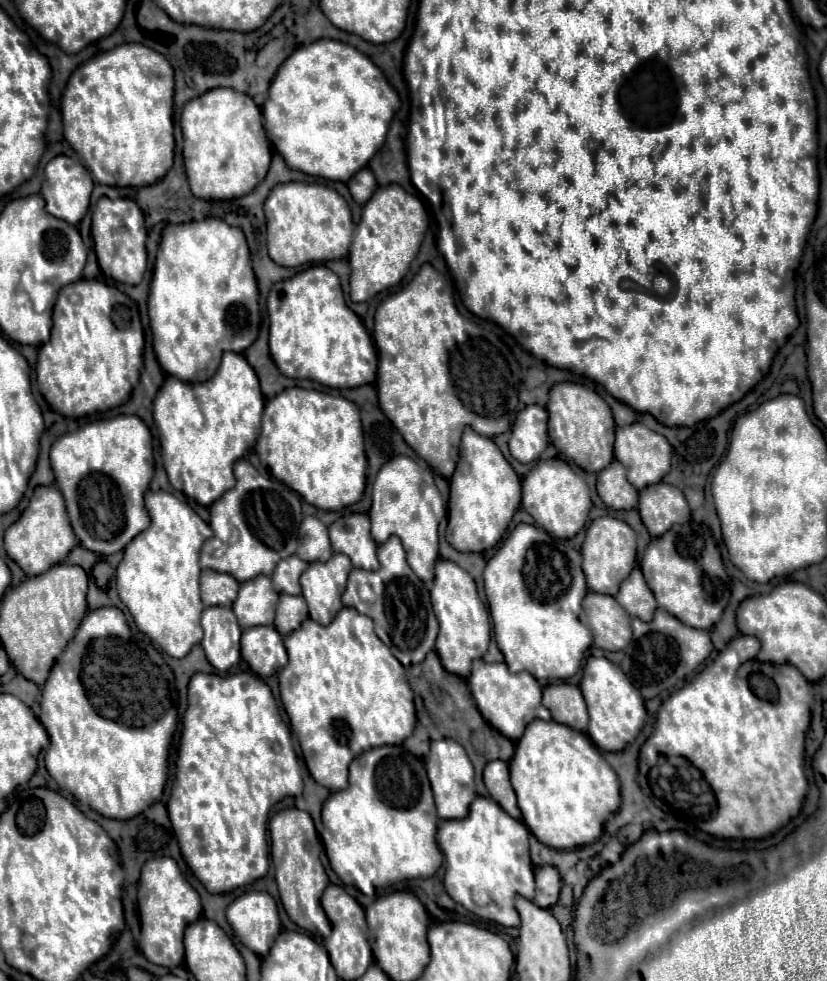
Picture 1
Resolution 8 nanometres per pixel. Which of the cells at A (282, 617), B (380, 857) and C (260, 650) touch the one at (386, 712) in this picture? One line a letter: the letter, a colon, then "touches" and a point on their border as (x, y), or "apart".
A: touches (296, 628)
B: touches (359, 754)
C: touches (287, 655)

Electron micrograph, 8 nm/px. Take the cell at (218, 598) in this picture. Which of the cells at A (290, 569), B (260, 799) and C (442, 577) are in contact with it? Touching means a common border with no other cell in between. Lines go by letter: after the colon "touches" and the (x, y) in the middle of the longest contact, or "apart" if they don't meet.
A: apart
B: apart
C: apart

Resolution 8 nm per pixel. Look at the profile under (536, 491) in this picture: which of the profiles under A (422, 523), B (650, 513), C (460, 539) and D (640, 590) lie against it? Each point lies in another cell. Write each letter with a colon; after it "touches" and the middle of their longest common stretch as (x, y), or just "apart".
A: apart
B: apart
C: touches (520, 492)
D: apart

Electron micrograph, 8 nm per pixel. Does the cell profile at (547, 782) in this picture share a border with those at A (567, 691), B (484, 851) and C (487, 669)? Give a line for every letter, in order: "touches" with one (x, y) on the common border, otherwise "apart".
A: touches (568, 726)
B: touches (525, 825)
C: touches (529, 723)

